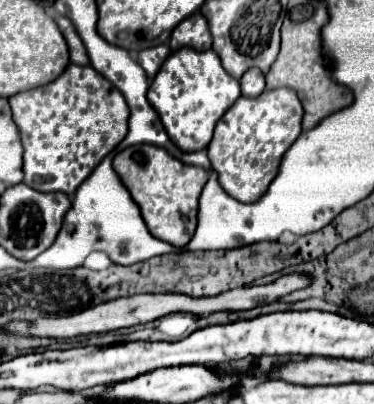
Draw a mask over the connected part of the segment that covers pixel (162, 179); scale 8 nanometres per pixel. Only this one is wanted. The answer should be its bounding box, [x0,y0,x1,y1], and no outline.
[113,145,209,249]

